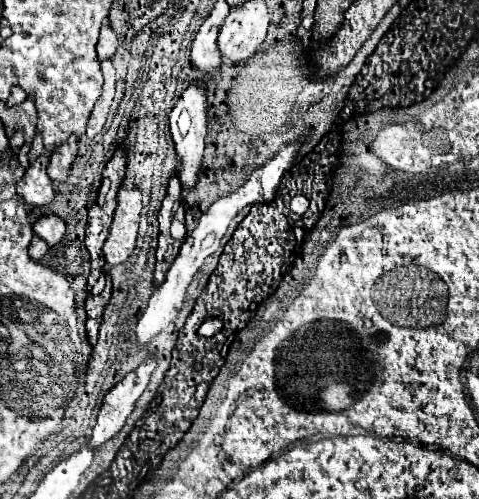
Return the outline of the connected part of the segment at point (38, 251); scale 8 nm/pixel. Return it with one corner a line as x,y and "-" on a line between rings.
33,236
31,246
29,246
29,258
33,258
33,260
41,260
41,258
45,256
45,252
47,252
47,244
45,244
41,238

